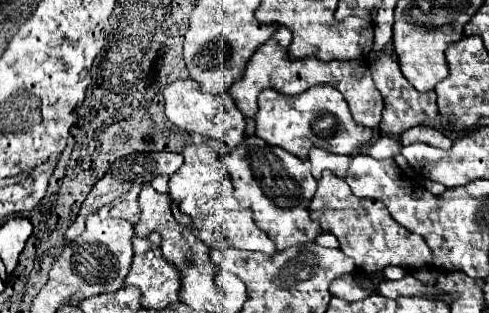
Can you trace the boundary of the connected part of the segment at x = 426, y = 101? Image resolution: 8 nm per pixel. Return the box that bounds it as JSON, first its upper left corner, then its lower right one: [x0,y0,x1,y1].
[369,51,439,135]

